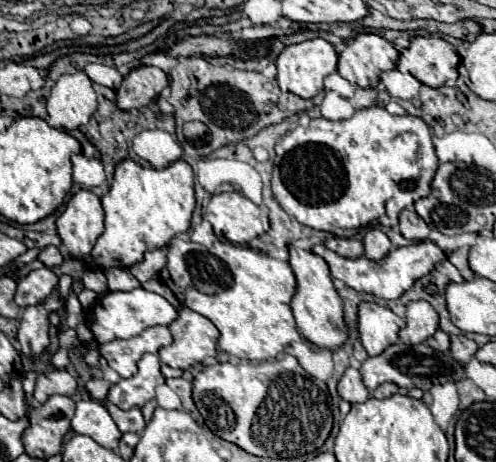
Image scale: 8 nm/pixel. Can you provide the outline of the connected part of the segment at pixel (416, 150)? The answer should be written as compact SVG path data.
M383 106L357 110L351 118L339 122L315 118L309 126L297 126L285 134L275 146L275 154L271 188L277 202L299 224L323 232L329 232L329 226L339 230L359 230L373 222L397 228L399 212L429 194L431 180L439 166L429 126L421 118L409 114L393 116Z

